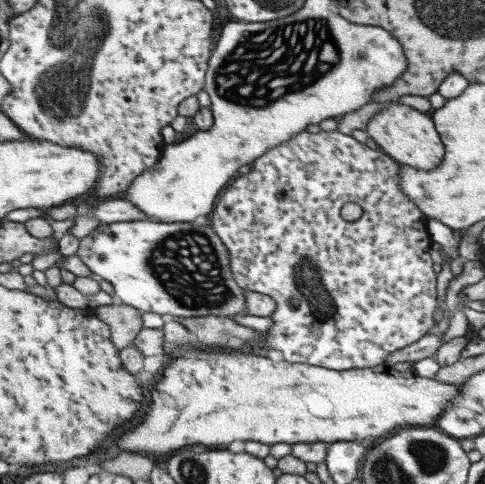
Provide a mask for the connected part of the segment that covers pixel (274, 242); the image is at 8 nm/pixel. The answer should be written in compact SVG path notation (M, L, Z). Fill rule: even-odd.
M322 130L318 133L304 131L295 134L286 143L273 147L262 157L256 158L250 166L252 171L245 175L239 174L220 196L212 212L211 227L230 253L231 269L238 286L245 291L272 297L277 302L275 313L268 316L273 320L273 325L269 330L264 330L265 336L268 336L264 337L264 342L270 346L270 350L282 352L284 361L290 363L310 364L335 371L356 368L380 369L383 368L386 356L418 342L424 335L434 331L436 309L446 306L444 300L439 302L437 299L437 274L432 269L433 260L430 257L433 240L427 228L428 219L416 208L417 204L399 188L399 163L380 149L371 150L366 144L357 142L351 135L344 135L337 130ZM346 202L354 202L360 206L362 216L358 220L346 222L342 218L341 210Z

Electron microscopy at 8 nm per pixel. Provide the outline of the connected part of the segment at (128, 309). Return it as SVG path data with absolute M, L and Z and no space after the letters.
M122 302L99 306L93 311L110 327L111 341L119 351L134 344L136 335L143 329L143 313Z

